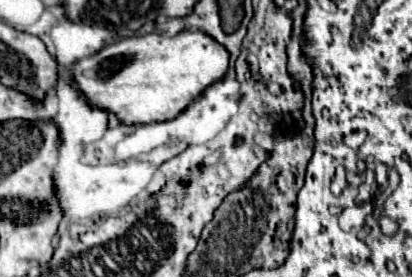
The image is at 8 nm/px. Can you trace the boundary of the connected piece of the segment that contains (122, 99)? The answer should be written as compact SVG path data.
M182 30L176 36L132 36L106 44L98 54L90 58L80 58L70 64L68 74L72 76L74 88L88 100L88 104L114 114L122 124L152 124L176 118L190 102L194 102L212 82L220 80L228 70L228 52L214 38L202 34L200 30Z

